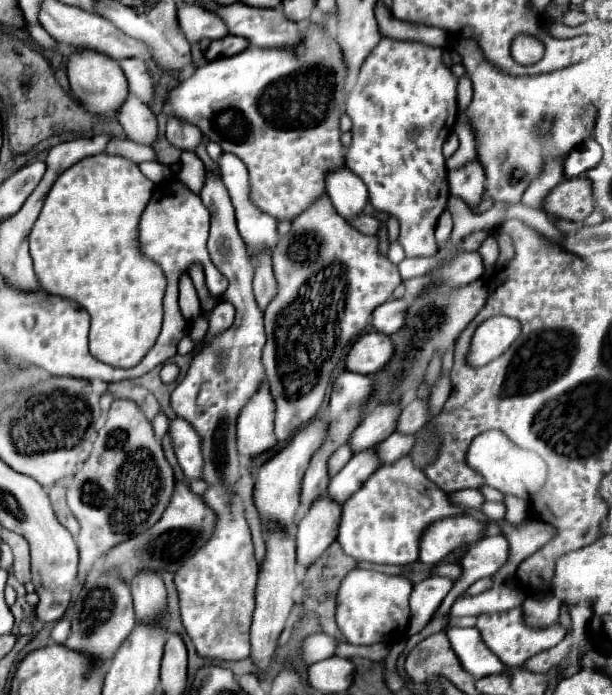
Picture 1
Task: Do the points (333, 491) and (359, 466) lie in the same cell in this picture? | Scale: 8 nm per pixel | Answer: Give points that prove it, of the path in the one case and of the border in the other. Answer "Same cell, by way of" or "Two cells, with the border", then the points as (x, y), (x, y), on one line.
Same cell, by way of (345, 476)

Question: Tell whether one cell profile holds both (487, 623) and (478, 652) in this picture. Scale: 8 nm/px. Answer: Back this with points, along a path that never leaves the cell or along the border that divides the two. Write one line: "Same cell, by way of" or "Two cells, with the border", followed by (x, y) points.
Two cells, with the border (476, 627), (486, 646), (511, 670)

